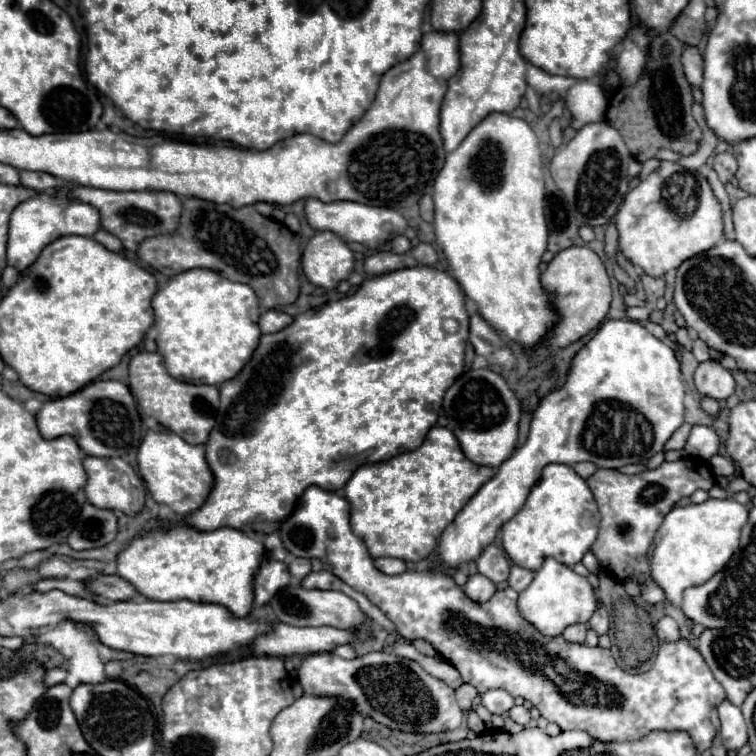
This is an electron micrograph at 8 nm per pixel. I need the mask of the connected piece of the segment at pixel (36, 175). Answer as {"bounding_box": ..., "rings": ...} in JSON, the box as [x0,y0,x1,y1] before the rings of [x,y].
{"bounding_box":[19,170,57,192],"rings":[[[21,170],[19,178],[21,178],[21,184],[25,188],[33,188],[37,192],[47,192],[47,190],[53,190],[57,186],[57,178],[47,174],[47,172],[27,172],[27,170]]]}

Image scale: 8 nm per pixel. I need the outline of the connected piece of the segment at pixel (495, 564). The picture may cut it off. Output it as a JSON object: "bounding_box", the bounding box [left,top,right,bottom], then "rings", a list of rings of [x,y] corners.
{"bounding_box":[477,544,511,584],"rings":[[[489,544],[483,548],[481,556],[477,558],[477,568],[483,576],[487,576],[489,580],[493,580],[497,584],[497,582],[507,580],[511,564],[509,564],[509,558],[503,548]]]}

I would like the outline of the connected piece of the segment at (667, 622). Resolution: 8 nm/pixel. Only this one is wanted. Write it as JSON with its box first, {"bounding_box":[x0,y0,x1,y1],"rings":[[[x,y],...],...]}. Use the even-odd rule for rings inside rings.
{"bounding_box":[655,616,679,642],"rings":[[[663,616],[657,624],[655,624],[655,634],[661,642],[675,642],[679,640],[679,626],[671,616]]]}

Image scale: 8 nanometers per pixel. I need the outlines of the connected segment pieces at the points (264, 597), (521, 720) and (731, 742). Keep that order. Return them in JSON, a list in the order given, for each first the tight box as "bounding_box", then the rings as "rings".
[{"bounding_box":[255,558,291,606],"rings":[[[267,558],[255,576],[255,606],[269,604],[269,600],[279,590],[283,590],[283,586],[289,584],[291,584],[291,574],[287,570],[287,564]]]},{"bounding_box":[507,706,531,726],"rings":[[[513,706],[507,714],[509,714],[509,718],[511,718],[511,720],[515,720],[517,724],[523,724],[523,726],[525,726],[525,724],[529,724],[529,722],[531,722],[529,710],[527,710],[525,706]]]},{"bounding_box":[717,700,747,750],"rings":[[[725,700],[719,704],[717,710],[719,710],[719,720],[721,720],[719,736],[723,740],[723,746],[727,750],[739,750],[747,742],[747,726],[743,720],[741,708]]]}]

